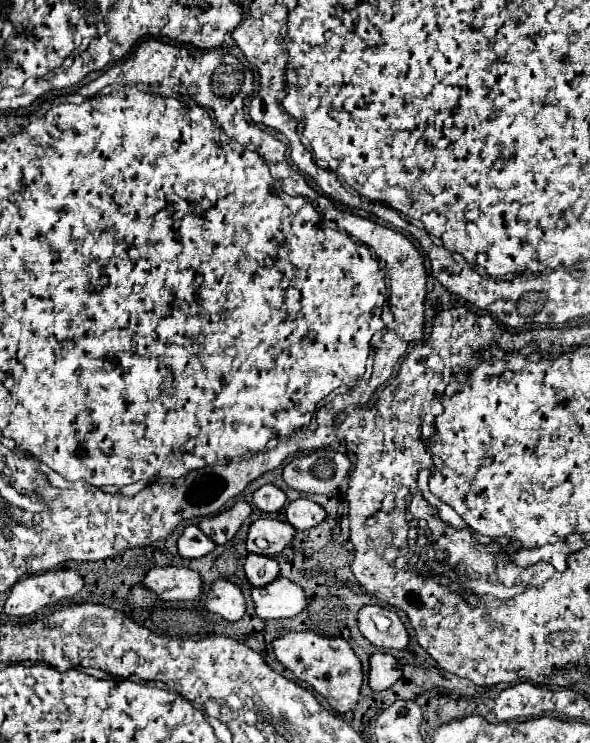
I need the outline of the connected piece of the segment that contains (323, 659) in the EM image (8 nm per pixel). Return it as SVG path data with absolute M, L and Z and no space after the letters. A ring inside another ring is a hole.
M288 632L286 636L276 638L272 644L276 658L296 678L300 678L318 694L322 694L336 712L344 714L356 706L360 698L364 674L362 674L360 658L354 654L354 650L344 638L326 638L314 632Z

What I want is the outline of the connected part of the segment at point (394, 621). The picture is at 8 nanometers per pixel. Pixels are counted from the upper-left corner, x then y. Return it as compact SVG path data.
M364 606L358 612L358 628L366 640L376 648L384 650L404 650L410 642L408 630L402 624L400 616L382 606Z

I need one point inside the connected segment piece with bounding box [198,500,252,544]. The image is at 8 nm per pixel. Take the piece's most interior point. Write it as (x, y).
(221, 528)

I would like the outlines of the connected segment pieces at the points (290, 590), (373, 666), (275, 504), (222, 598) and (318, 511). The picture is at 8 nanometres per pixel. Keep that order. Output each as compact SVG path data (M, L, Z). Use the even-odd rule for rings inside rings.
M284 576L274 580L274 584L252 588L252 600L256 604L256 614L264 620L294 618L306 608L304 590Z
M376 652L370 658L370 678L368 684L372 690L388 690L402 678L400 662L386 652Z
M266 484L262 488L258 488L254 492L254 504L262 510L262 512L280 512L282 506L286 504L286 494L274 486L274 484Z
M216 580L206 594L206 608L218 616L222 616L228 622L236 622L246 612L246 602L242 590L228 582L228 580Z
M298 498L288 504L286 518L296 530L308 530L308 528L318 526L326 518L326 512L316 502L308 498Z

